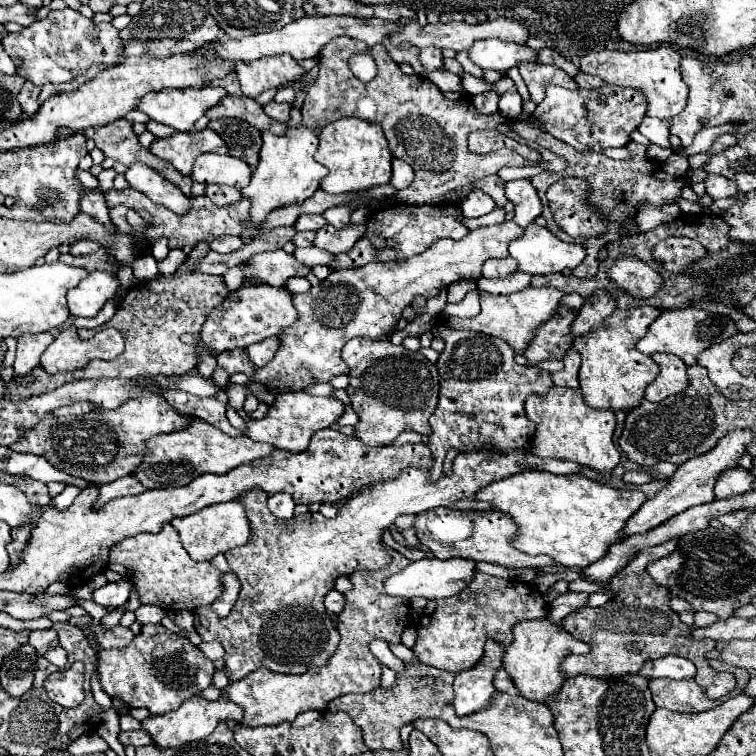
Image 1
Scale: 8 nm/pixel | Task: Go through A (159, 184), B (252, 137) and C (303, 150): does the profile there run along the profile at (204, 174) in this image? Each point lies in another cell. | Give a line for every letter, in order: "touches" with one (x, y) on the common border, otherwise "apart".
A: apart
B: touches (241, 159)
C: touches (249, 181)

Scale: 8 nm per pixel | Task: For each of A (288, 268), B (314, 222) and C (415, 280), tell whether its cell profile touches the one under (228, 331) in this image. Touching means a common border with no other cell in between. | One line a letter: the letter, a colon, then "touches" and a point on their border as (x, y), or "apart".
A: touches (273, 285)
B: apart
C: touches (294, 320)

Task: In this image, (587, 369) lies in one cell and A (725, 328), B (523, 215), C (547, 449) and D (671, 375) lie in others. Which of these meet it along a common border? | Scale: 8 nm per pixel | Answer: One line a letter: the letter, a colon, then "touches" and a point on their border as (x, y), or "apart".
A: touches (644, 335)
B: apart
C: touches (591, 405)
D: touches (655, 377)

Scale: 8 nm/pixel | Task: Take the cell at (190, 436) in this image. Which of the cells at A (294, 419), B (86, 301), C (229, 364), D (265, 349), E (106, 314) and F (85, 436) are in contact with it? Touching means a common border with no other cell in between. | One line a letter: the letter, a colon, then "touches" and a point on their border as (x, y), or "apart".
A: touches (259, 441)
B: apart
C: apart
D: apart
E: apart
F: touches (157, 435)

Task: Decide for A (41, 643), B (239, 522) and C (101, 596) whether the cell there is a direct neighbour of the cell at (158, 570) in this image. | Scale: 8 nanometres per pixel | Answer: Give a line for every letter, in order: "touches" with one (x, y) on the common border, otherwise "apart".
A: apart
B: touches (184, 547)
C: touches (129, 580)

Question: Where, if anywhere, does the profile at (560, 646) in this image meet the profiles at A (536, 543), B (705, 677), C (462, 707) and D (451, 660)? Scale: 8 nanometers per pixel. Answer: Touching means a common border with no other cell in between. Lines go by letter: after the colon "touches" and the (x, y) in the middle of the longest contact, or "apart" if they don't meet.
A: apart
B: touches (573, 654)
C: touches (502, 656)
D: touches (523, 621)

